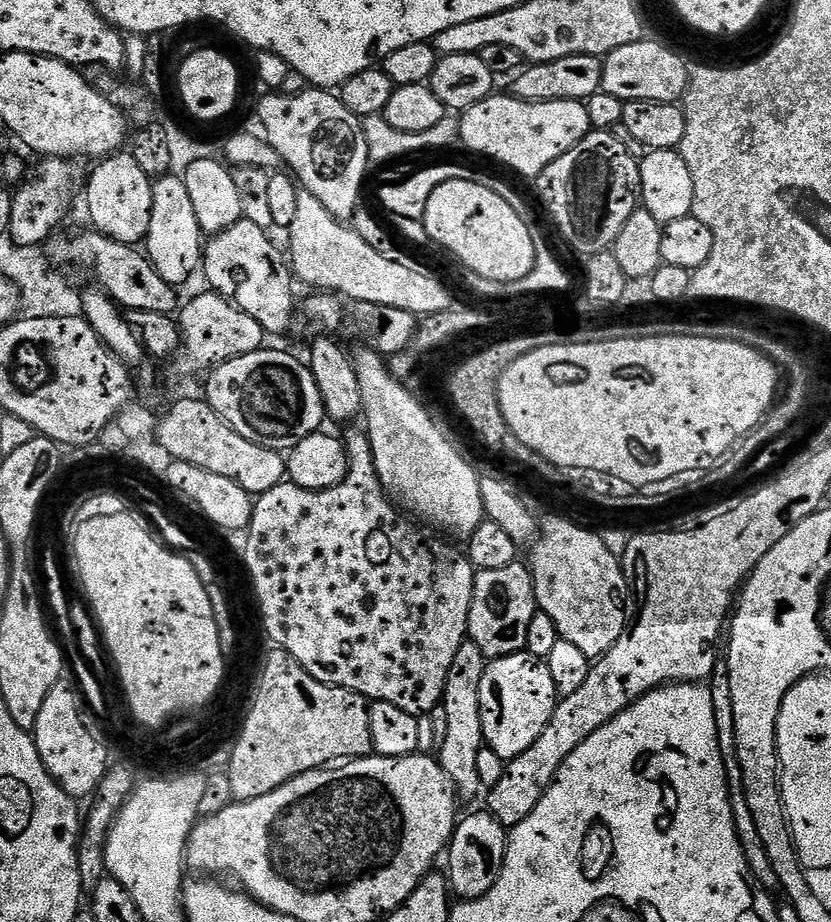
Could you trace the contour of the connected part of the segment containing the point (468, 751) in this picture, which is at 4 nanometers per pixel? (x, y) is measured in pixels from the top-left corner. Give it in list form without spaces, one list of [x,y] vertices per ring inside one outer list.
[[[471,638],[465,639],[464,644],[454,658],[454,666],[450,666],[450,674],[444,687],[442,706],[446,710],[446,726],[448,729],[446,730],[446,738],[439,745],[438,759],[440,765],[446,770],[448,777],[455,782],[457,793],[461,797],[476,796],[479,792],[482,792],[482,785],[478,778],[478,754],[484,744],[484,731],[482,730],[482,718],[480,717],[480,683],[485,667],[486,658],[482,654],[482,650]]]

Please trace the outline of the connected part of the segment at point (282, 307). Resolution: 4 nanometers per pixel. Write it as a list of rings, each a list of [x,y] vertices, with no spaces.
[[[240,219],[227,231],[219,232],[202,248],[202,276],[208,279],[207,287],[233,301],[237,308],[250,314],[269,337],[280,336],[292,324],[292,305],[290,276],[280,269],[276,261],[278,251],[271,244],[268,233],[254,226],[254,222]]]

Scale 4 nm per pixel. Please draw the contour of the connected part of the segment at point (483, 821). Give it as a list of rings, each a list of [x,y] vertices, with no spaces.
[[[486,810],[476,812],[457,823],[456,831],[446,852],[448,872],[446,878],[451,893],[461,901],[477,900],[493,889],[501,874],[507,852],[508,832]]]

